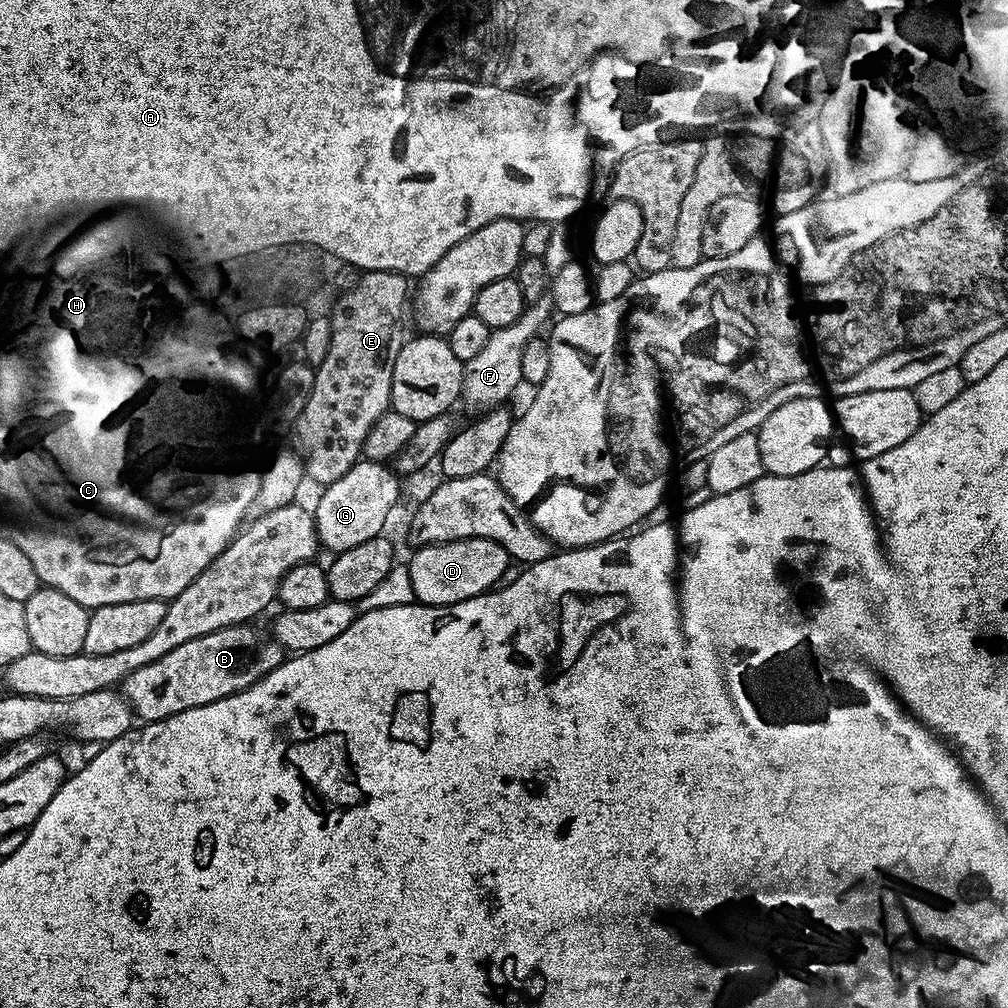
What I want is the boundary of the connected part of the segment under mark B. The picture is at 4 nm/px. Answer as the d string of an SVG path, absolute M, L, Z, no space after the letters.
M252 626L223 628L202 638L190 638L190 642L182 642L178 650L162 654L158 662L134 670L134 674L124 680L122 695L133 713L139 719L141 716L141 721L165 720L174 714L182 714L182 710L194 710L249 688L285 659L285 649L275 639L263 640Z

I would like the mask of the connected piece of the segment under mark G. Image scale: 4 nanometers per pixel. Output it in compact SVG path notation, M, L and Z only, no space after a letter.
M361 459L353 464L352 468L342 478L338 478L333 484L327 485L320 496L320 501L314 507L314 519L316 522L316 535L319 543L329 548L329 553L345 552L354 546L362 546L370 538L381 535L385 531L384 523L400 496L400 484L397 473L387 463L374 460Z

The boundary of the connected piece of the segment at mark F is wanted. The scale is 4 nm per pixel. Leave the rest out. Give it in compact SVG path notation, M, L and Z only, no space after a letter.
M541 302L538 304L528 304L527 307L525 307L524 313L521 314L521 316L518 318L518 322L514 322L510 326L502 326L501 328L493 328L492 333L490 334L490 338L486 342L486 347L483 348L482 351L479 352L479 354L474 357L470 358L469 360L464 361L464 391L462 393L462 404L465 404L466 407L469 408L470 411L472 411L472 414L483 414L485 412L489 412L492 408L499 408L501 405L503 405L505 402L508 402L508 399L512 396L512 391L515 390L516 387L521 387L522 384L522 348L527 345L528 342L534 339L534 337L537 335L536 332L540 328L540 323L543 322L544 319L547 318L548 315L553 315L554 309L551 305L551 303L548 302Z

